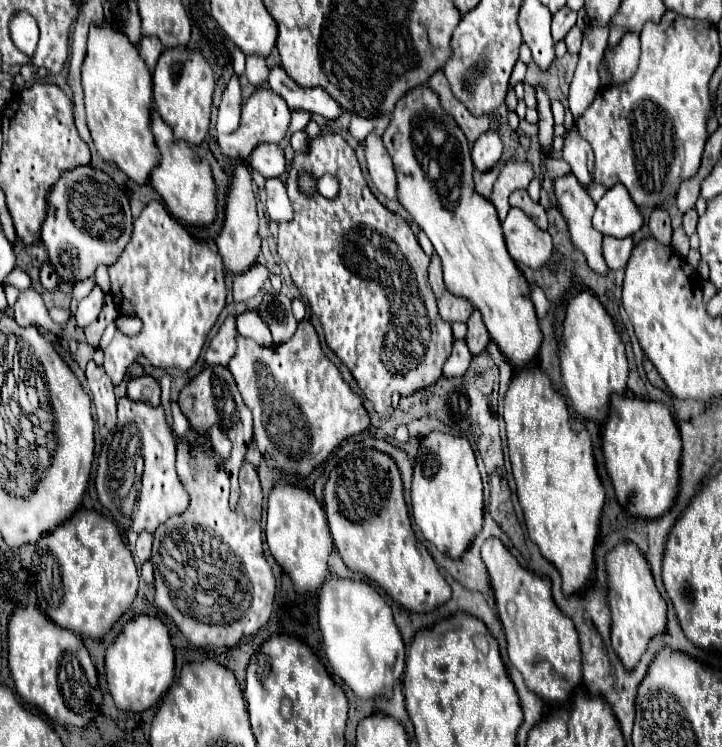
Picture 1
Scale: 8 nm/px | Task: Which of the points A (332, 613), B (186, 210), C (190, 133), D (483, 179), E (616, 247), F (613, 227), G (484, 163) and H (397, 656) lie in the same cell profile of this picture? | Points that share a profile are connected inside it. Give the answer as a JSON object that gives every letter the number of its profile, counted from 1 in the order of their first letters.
{"A":1,"B":2,"C":3,"D":4,"E":5,"F":6,"G":7,"H":1}

